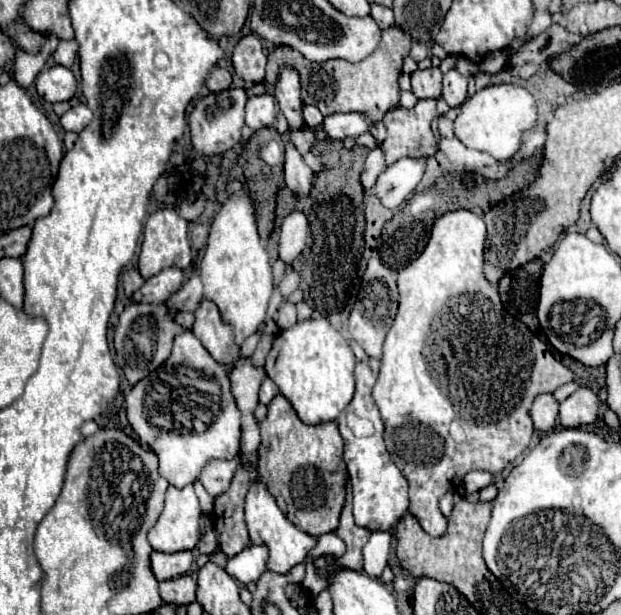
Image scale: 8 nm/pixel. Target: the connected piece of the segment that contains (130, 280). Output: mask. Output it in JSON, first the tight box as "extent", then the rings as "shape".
{"extent":[122,269,144,297],"shape":[[[126,269],[122,273],[122,285],[124,285],[124,291],[128,297],[134,295],[134,291],[138,291],[142,285],[144,285],[144,277],[138,275],[138,269]]]}

